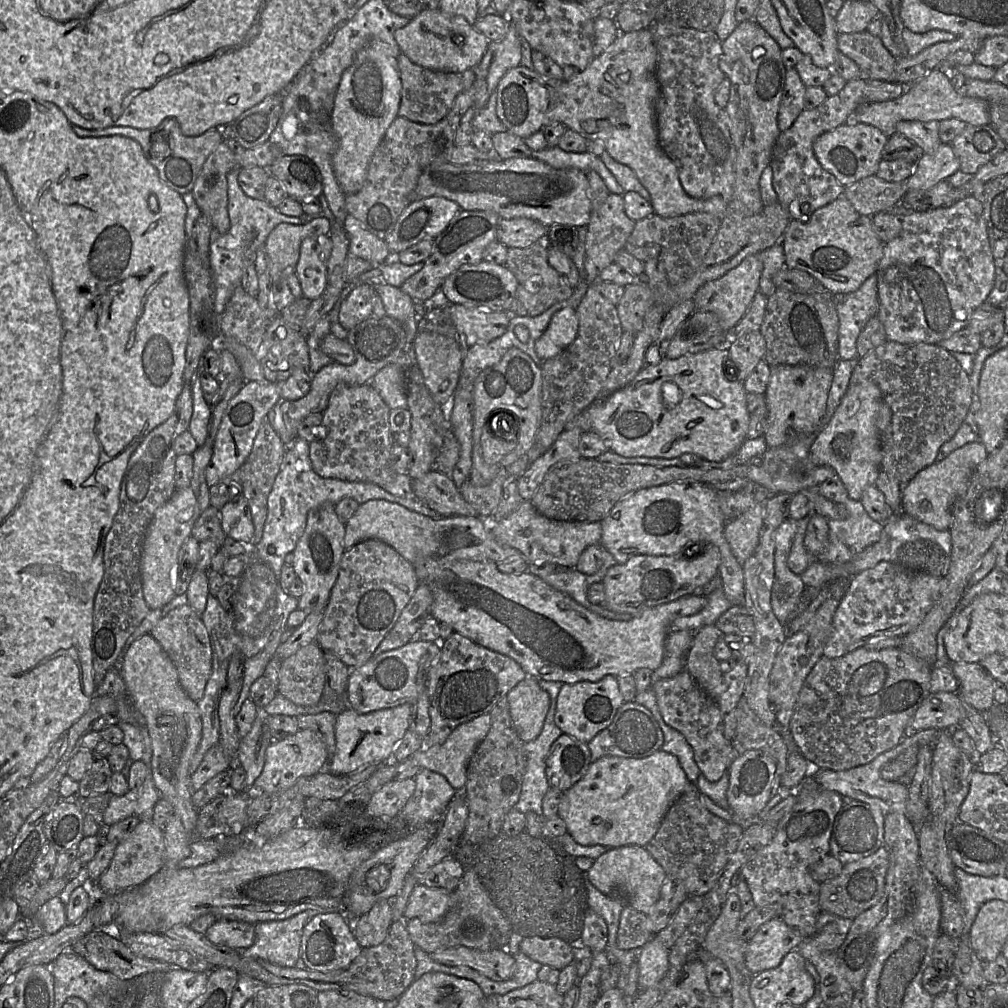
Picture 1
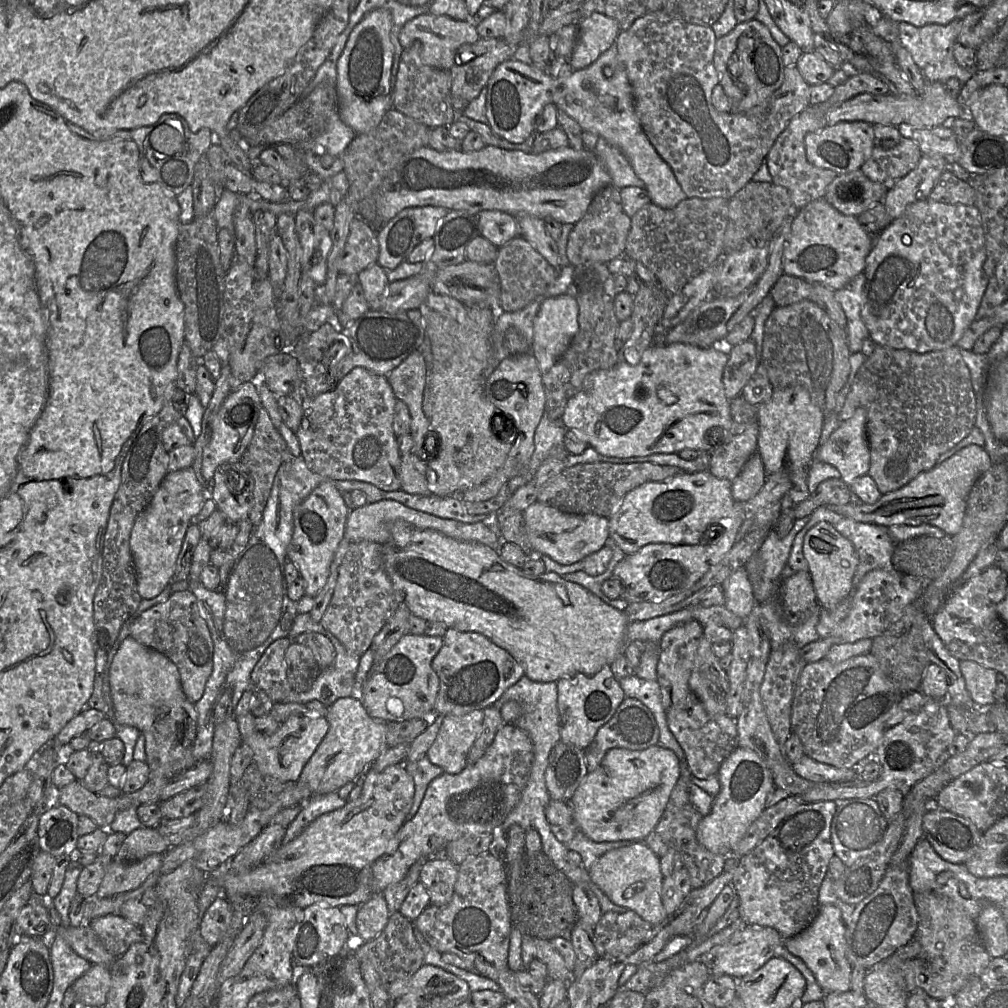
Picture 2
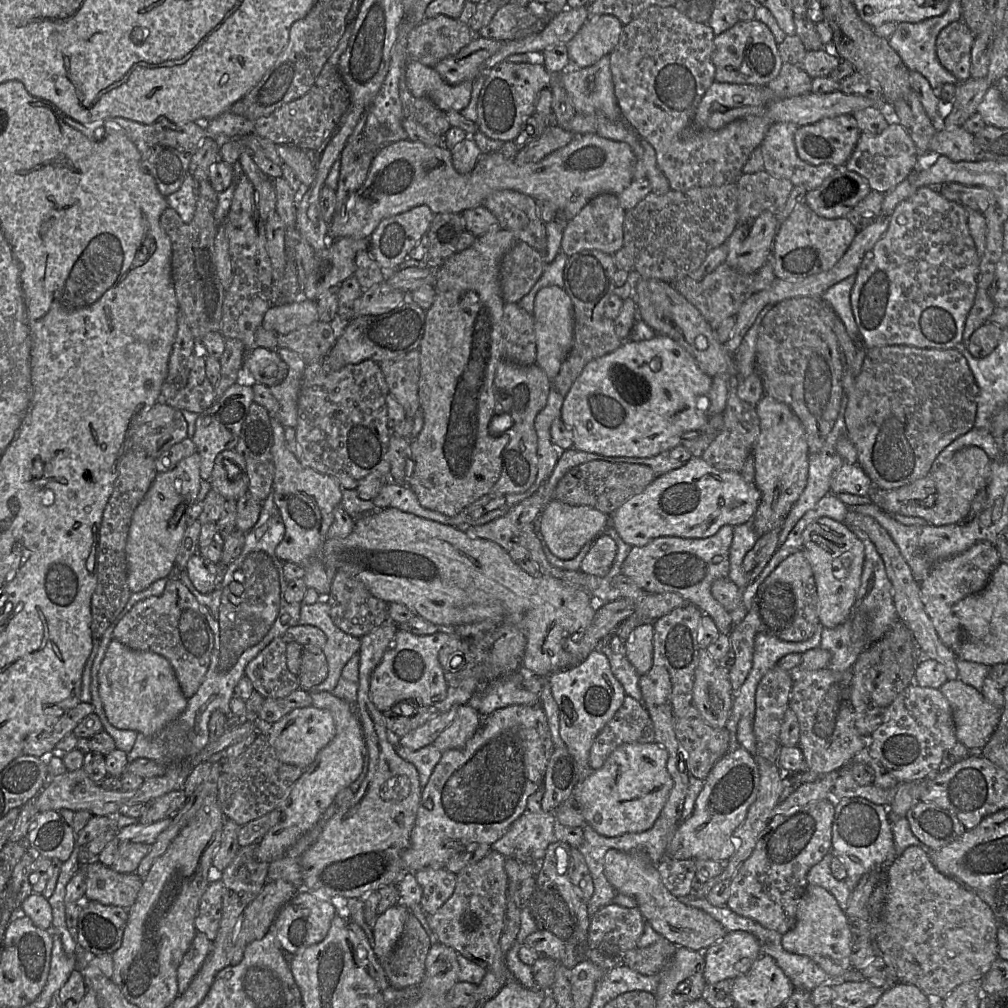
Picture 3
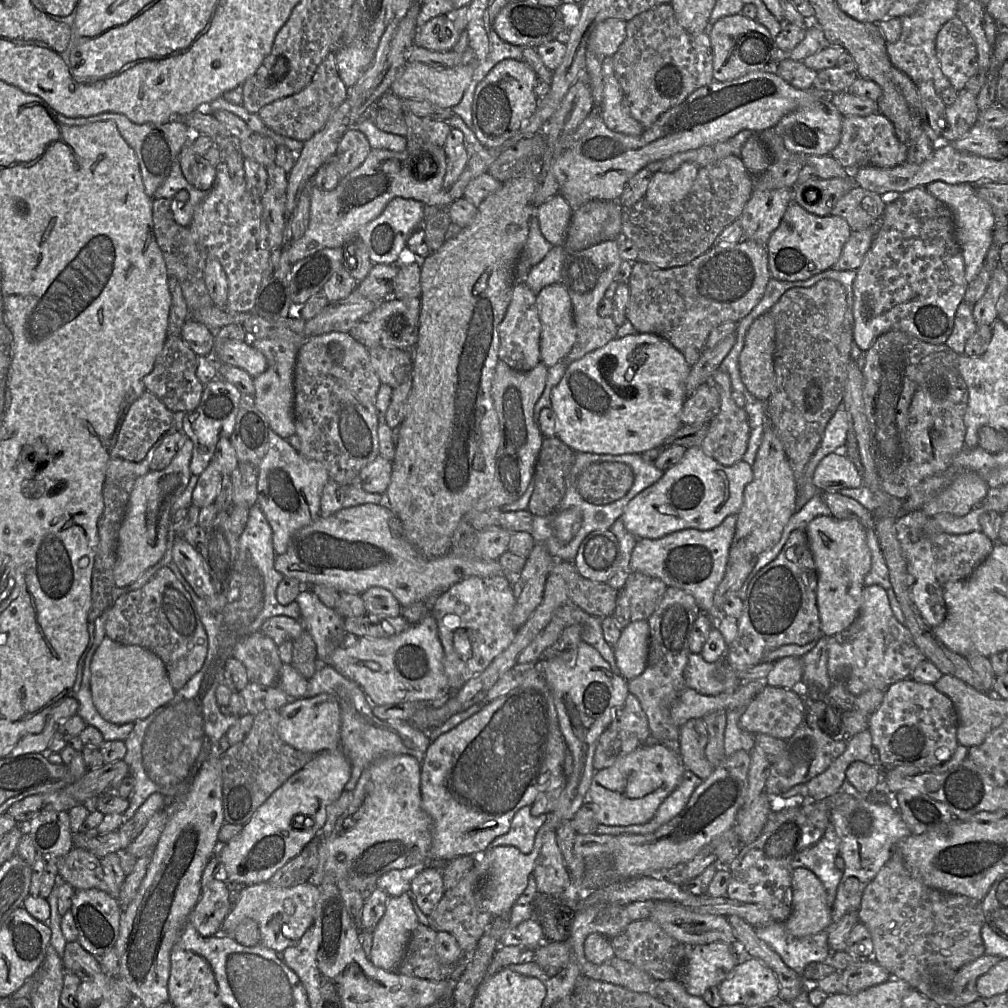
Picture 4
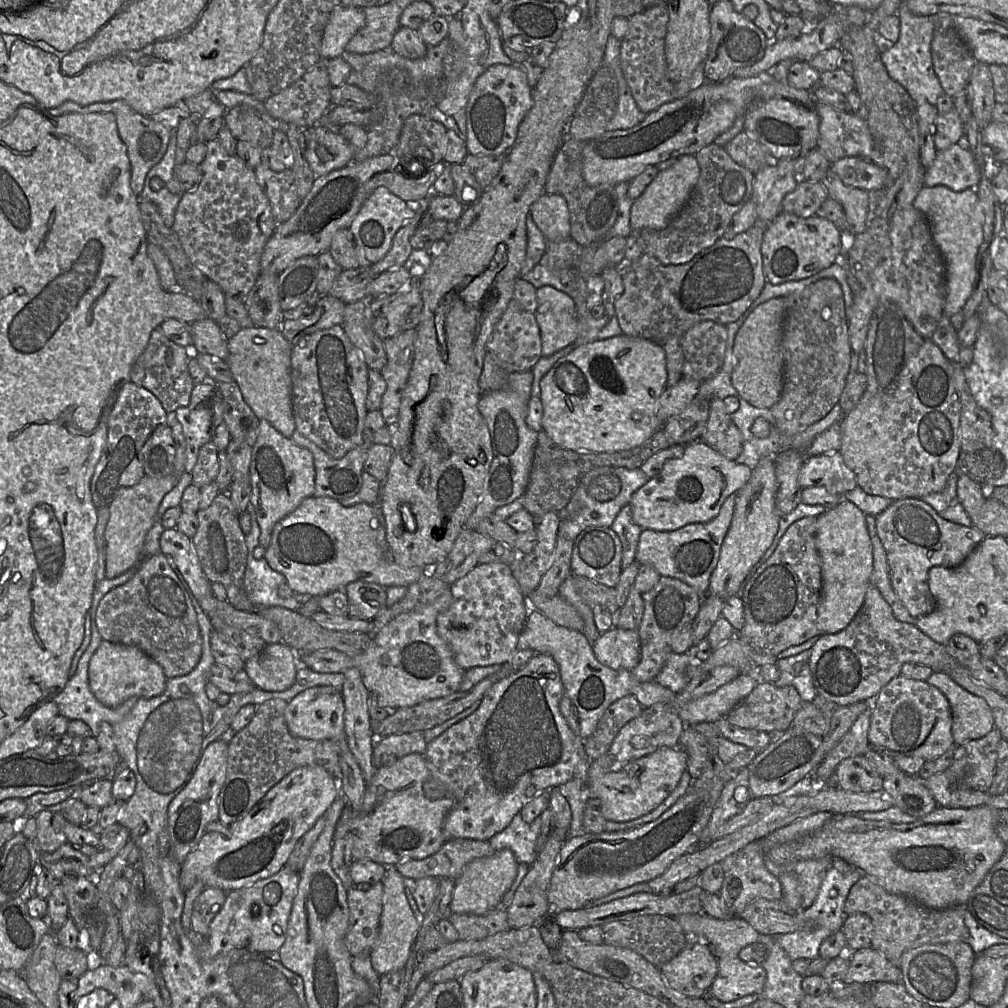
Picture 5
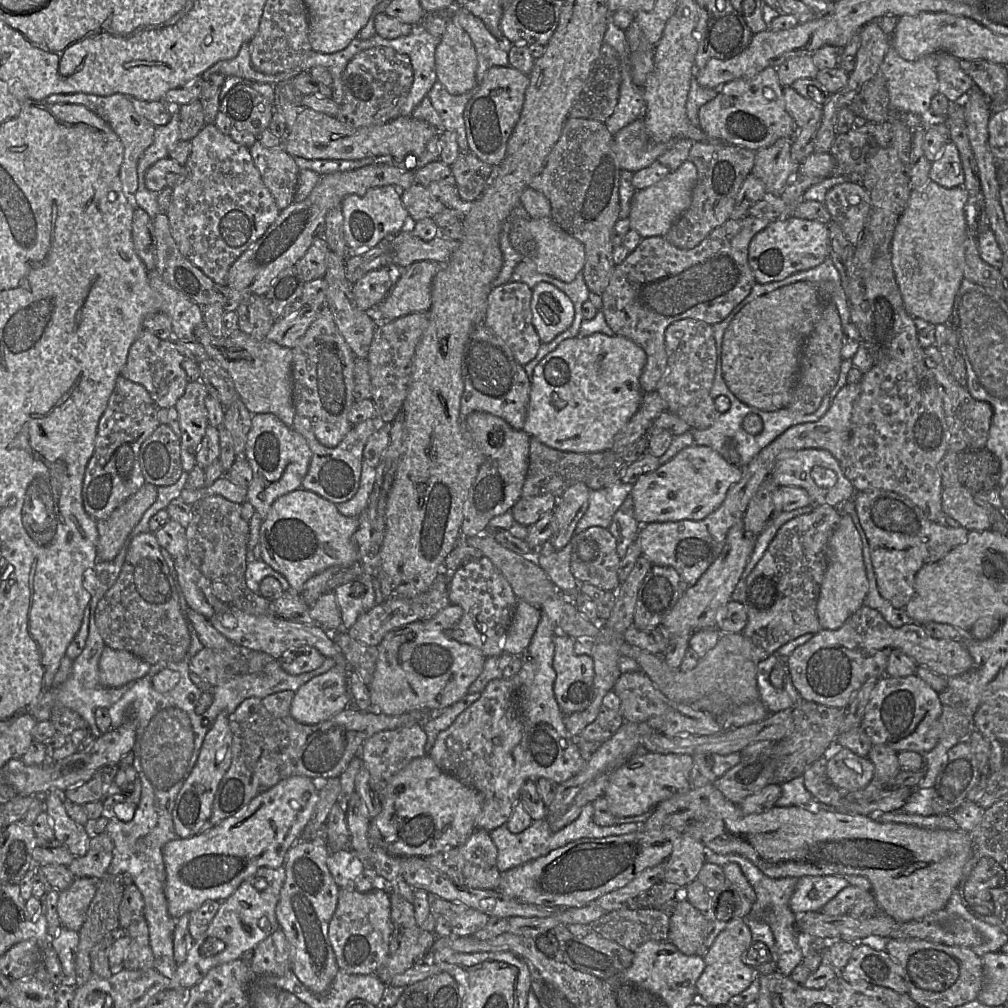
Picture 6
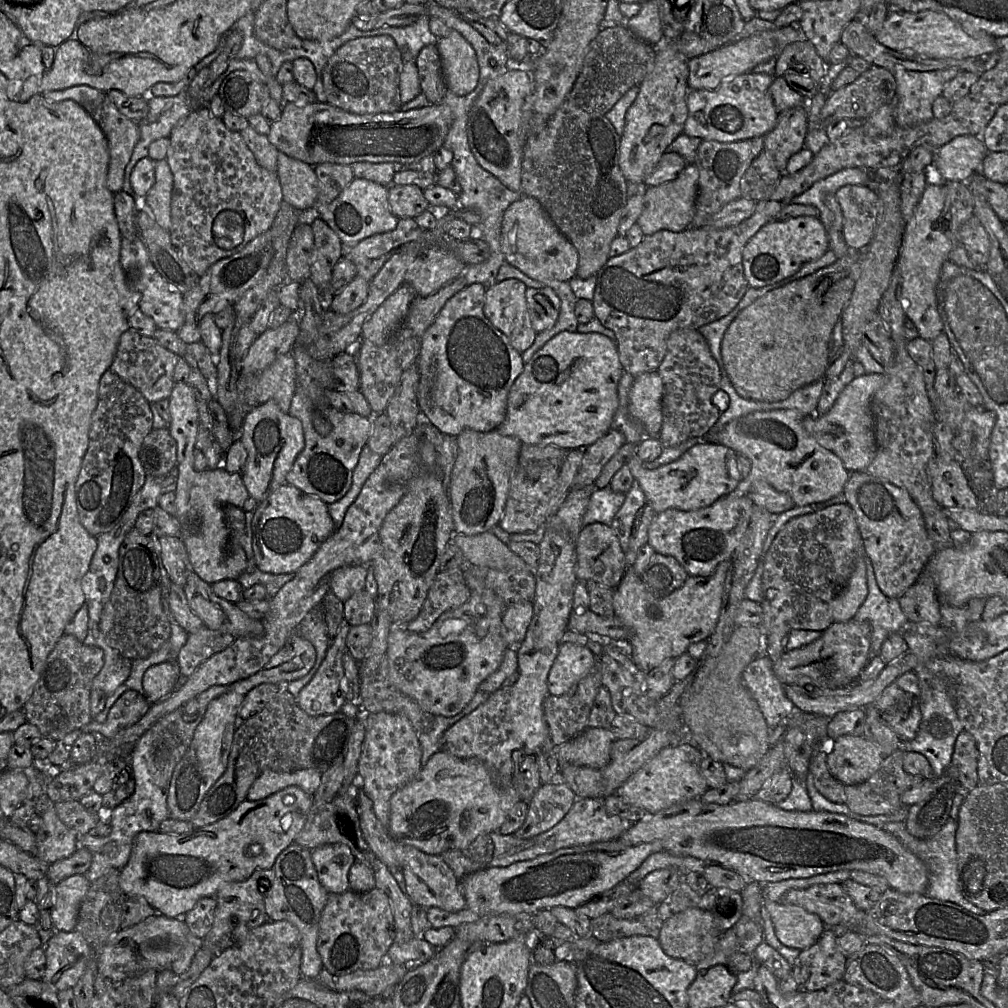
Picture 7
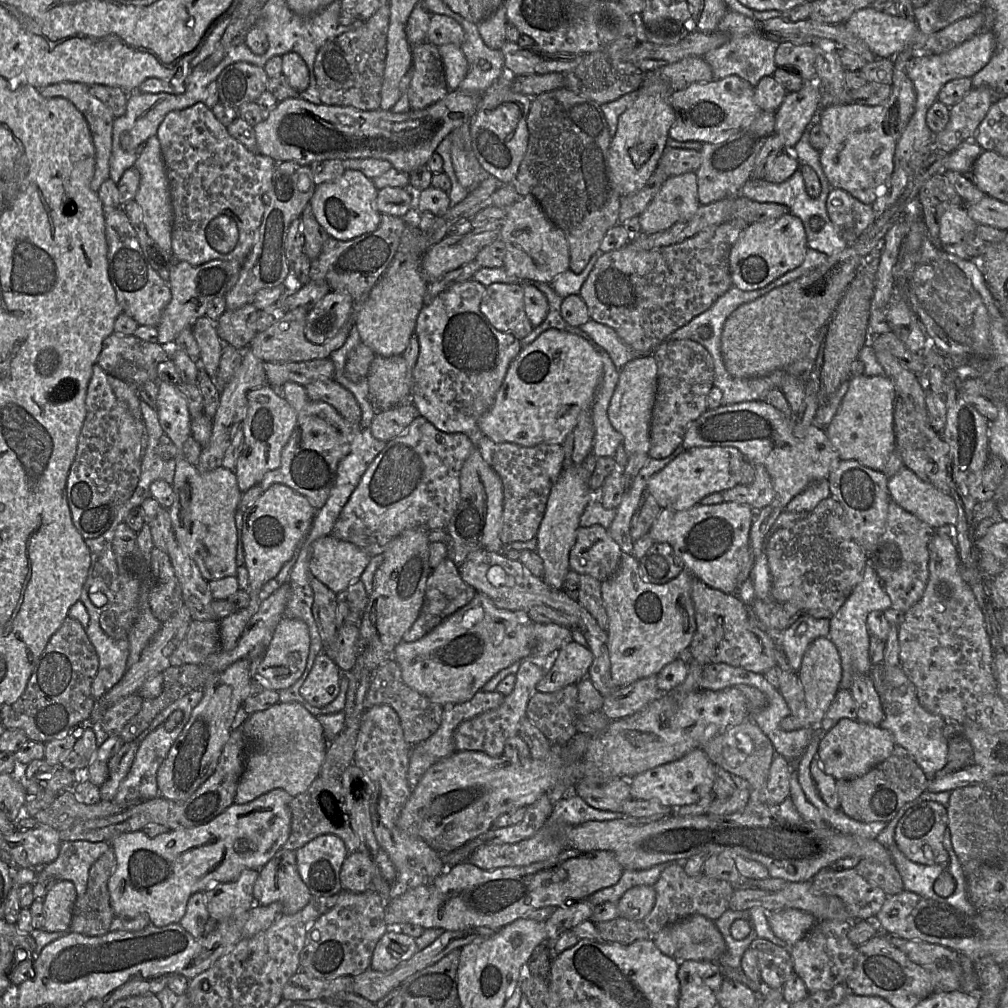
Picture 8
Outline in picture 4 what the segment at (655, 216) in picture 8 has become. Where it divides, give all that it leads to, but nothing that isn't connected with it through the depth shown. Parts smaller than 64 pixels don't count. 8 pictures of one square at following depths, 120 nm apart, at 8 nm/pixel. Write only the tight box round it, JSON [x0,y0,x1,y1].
[644,162,698,207]

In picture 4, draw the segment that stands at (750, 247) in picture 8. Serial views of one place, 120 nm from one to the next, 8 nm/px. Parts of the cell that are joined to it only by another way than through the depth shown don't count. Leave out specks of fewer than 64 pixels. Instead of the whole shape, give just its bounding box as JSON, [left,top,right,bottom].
[766,202,851,281]

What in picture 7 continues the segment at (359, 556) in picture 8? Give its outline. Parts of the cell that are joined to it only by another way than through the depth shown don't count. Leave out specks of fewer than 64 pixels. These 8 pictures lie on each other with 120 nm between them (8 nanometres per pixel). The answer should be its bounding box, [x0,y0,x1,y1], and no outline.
[330,565,368,603]

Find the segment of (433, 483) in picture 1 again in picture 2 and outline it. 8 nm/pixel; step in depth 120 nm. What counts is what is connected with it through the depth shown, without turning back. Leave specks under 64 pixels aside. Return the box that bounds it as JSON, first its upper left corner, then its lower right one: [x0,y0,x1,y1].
[399,453,431,495]

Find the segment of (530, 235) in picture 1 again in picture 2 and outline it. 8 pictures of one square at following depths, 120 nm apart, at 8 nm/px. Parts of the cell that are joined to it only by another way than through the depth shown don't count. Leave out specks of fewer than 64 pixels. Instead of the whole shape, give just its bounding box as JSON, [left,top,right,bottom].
[477,210,520,248]

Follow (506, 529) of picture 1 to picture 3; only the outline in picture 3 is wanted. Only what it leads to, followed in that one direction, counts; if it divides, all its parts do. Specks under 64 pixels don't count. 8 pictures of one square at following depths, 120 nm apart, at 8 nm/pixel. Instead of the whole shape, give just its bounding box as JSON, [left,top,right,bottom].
[538,500,610,559]

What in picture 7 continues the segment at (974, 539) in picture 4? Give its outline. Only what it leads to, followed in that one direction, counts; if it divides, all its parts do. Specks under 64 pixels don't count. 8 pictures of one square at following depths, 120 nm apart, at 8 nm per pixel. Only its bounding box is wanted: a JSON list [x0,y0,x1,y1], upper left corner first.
[842,471,937,599]

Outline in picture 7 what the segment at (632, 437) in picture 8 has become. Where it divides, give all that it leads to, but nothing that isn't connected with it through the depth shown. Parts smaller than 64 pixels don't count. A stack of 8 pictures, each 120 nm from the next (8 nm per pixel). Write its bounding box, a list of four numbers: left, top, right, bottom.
[629,371,663,437]

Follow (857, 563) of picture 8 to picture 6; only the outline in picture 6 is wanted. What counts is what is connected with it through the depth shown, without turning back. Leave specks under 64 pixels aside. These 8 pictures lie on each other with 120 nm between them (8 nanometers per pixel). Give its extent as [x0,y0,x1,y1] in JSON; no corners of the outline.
[743,505,842,661]

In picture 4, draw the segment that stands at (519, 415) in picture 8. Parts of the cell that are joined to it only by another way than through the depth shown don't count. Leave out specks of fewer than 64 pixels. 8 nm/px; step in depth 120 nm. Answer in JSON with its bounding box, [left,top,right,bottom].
[551,333,691,454]

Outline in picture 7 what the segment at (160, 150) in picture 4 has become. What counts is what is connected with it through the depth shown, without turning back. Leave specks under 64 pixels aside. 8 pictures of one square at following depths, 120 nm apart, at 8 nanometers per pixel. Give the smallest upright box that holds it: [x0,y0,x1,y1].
[42,85,141,193]

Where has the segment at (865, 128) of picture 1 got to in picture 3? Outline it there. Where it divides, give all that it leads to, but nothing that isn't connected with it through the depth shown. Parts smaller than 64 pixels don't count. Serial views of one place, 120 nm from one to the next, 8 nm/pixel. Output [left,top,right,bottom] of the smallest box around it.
[794,115,861,167]

